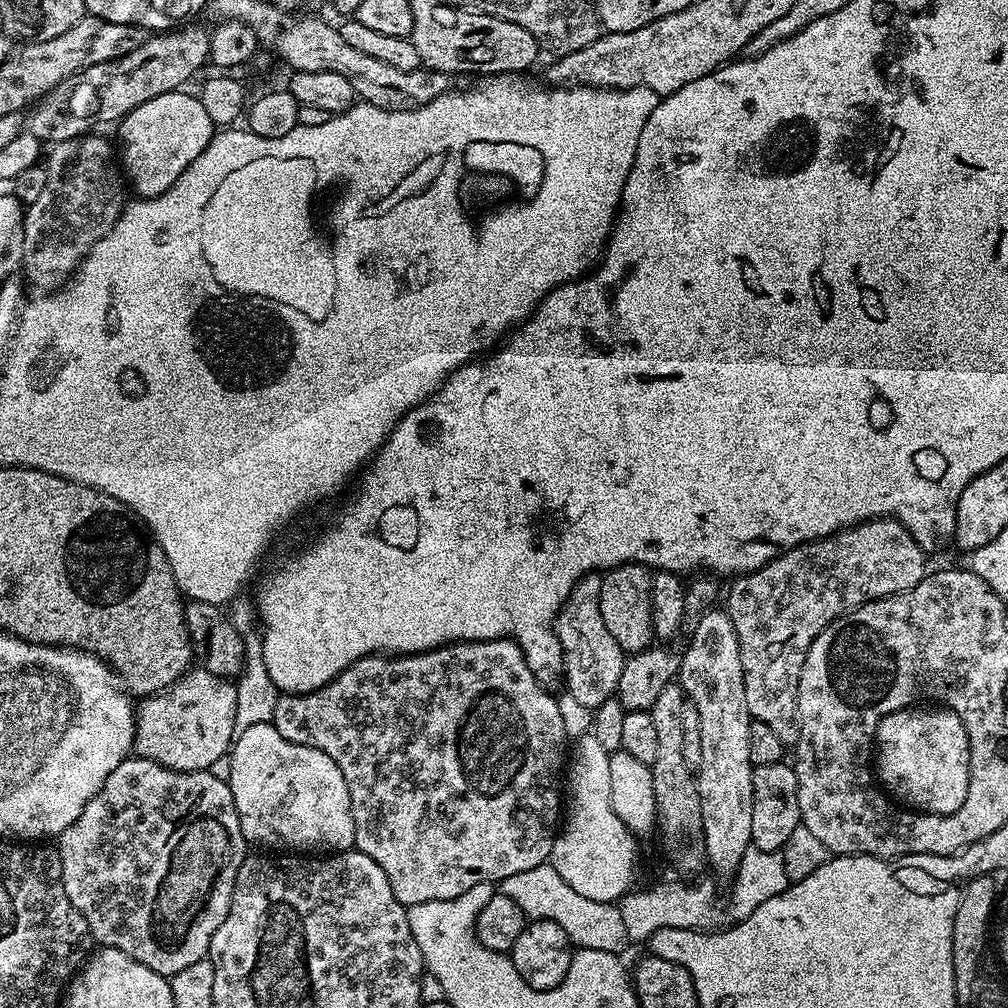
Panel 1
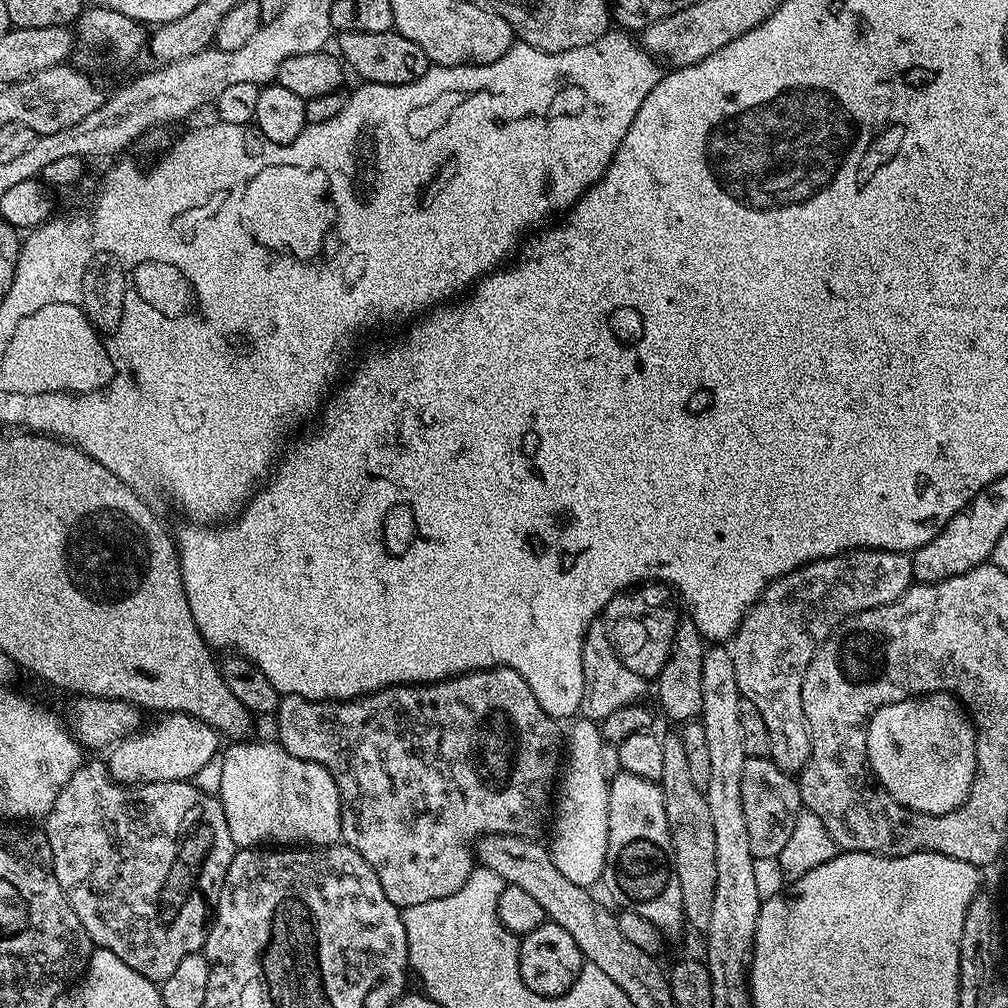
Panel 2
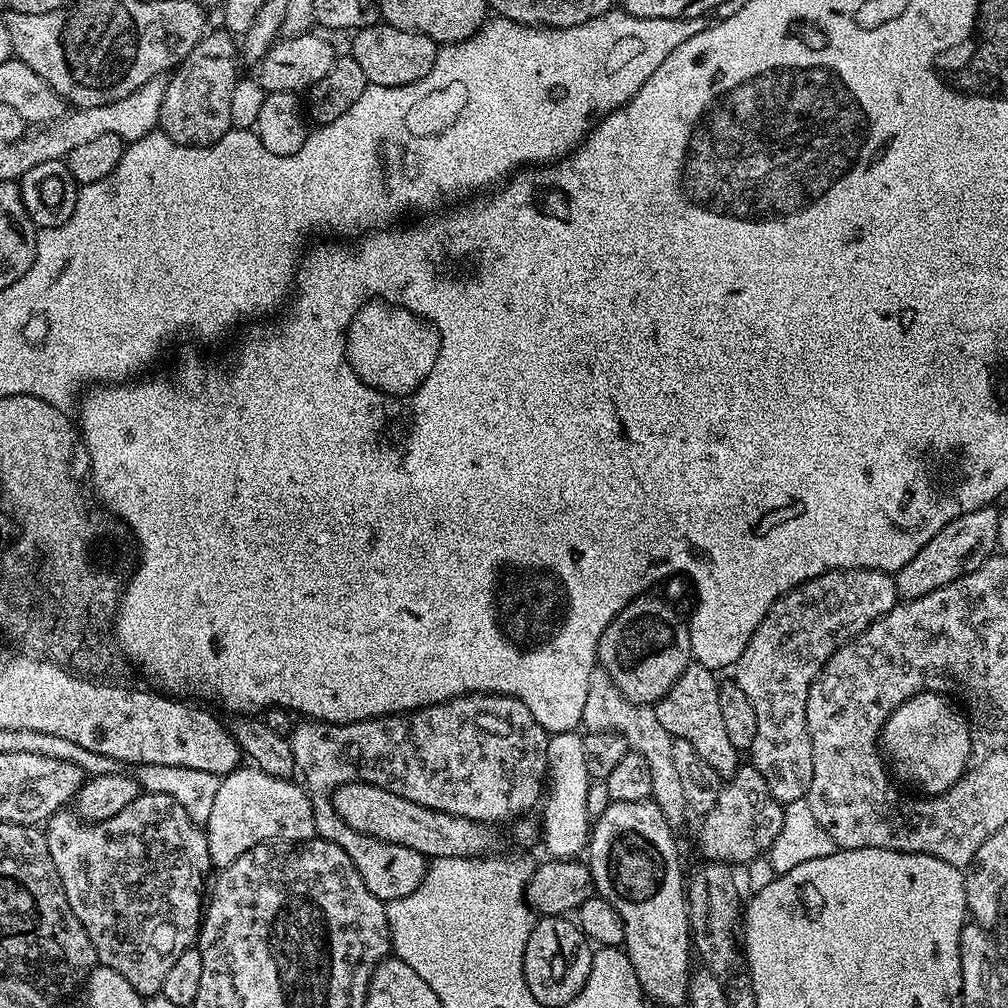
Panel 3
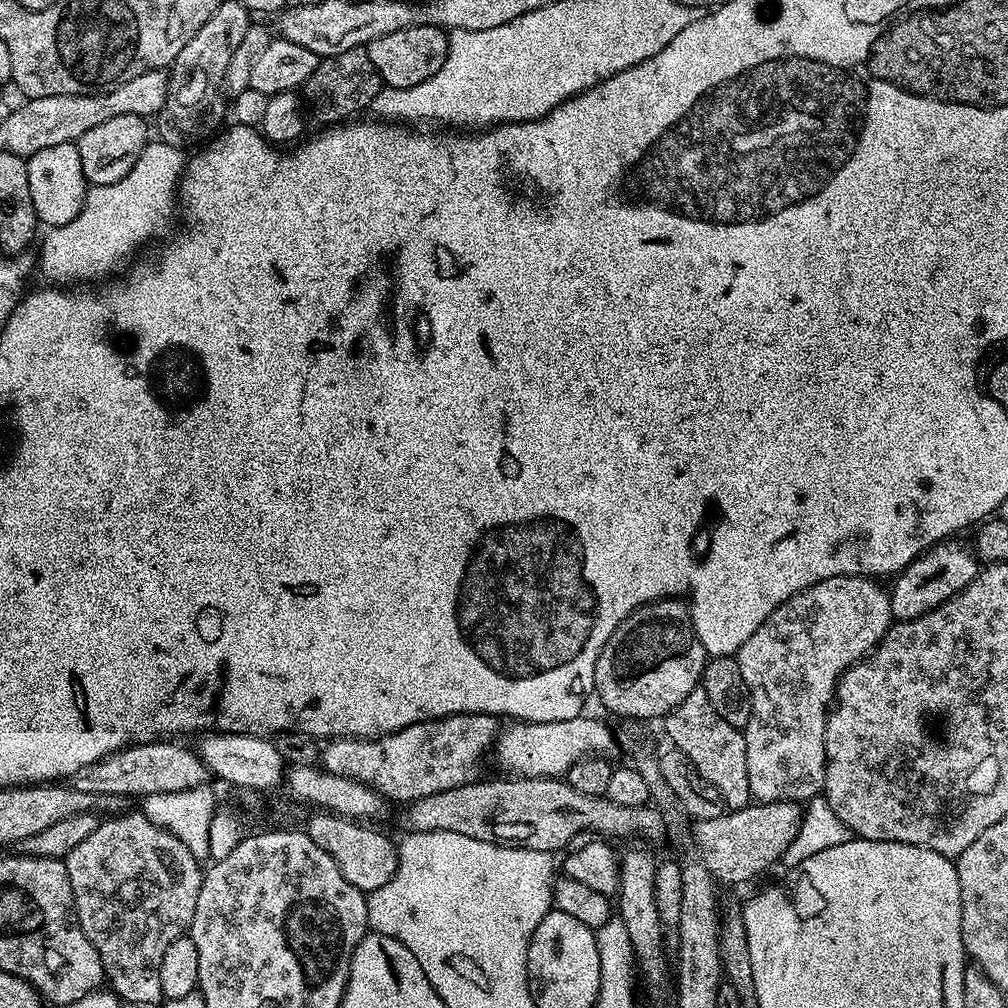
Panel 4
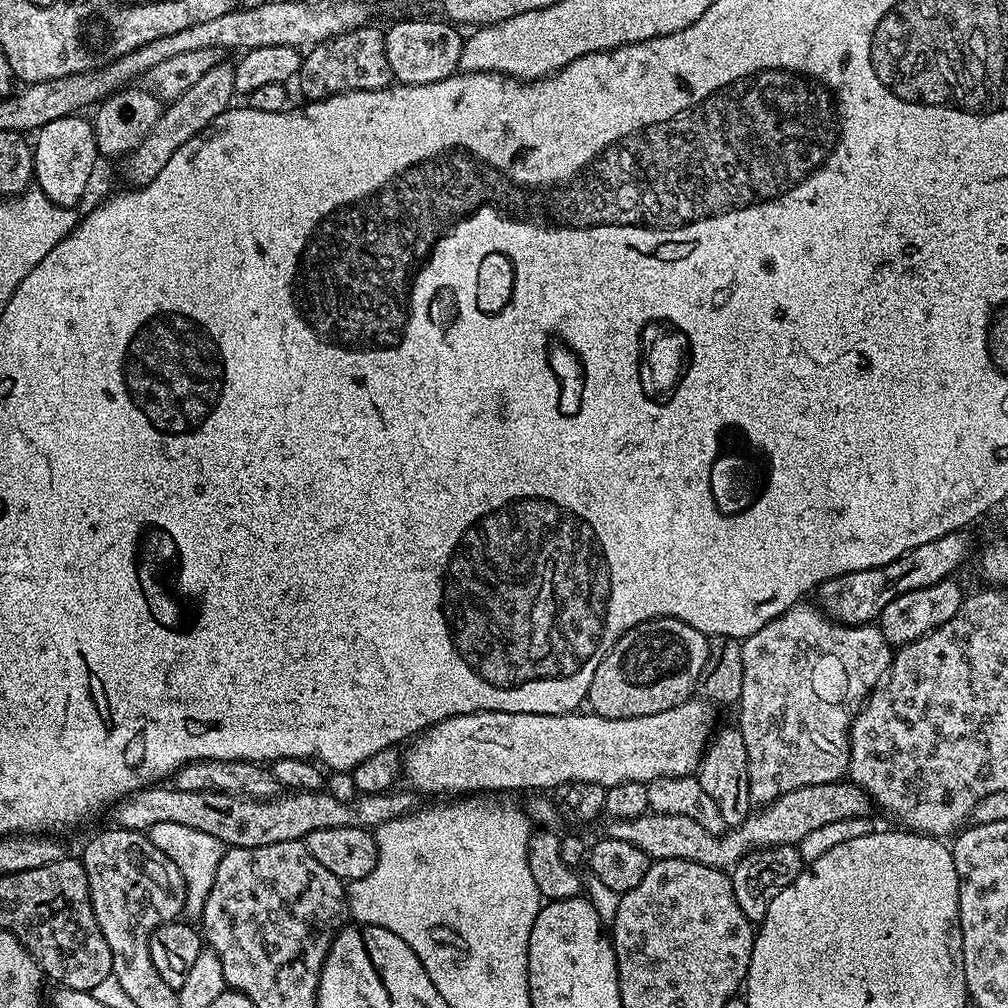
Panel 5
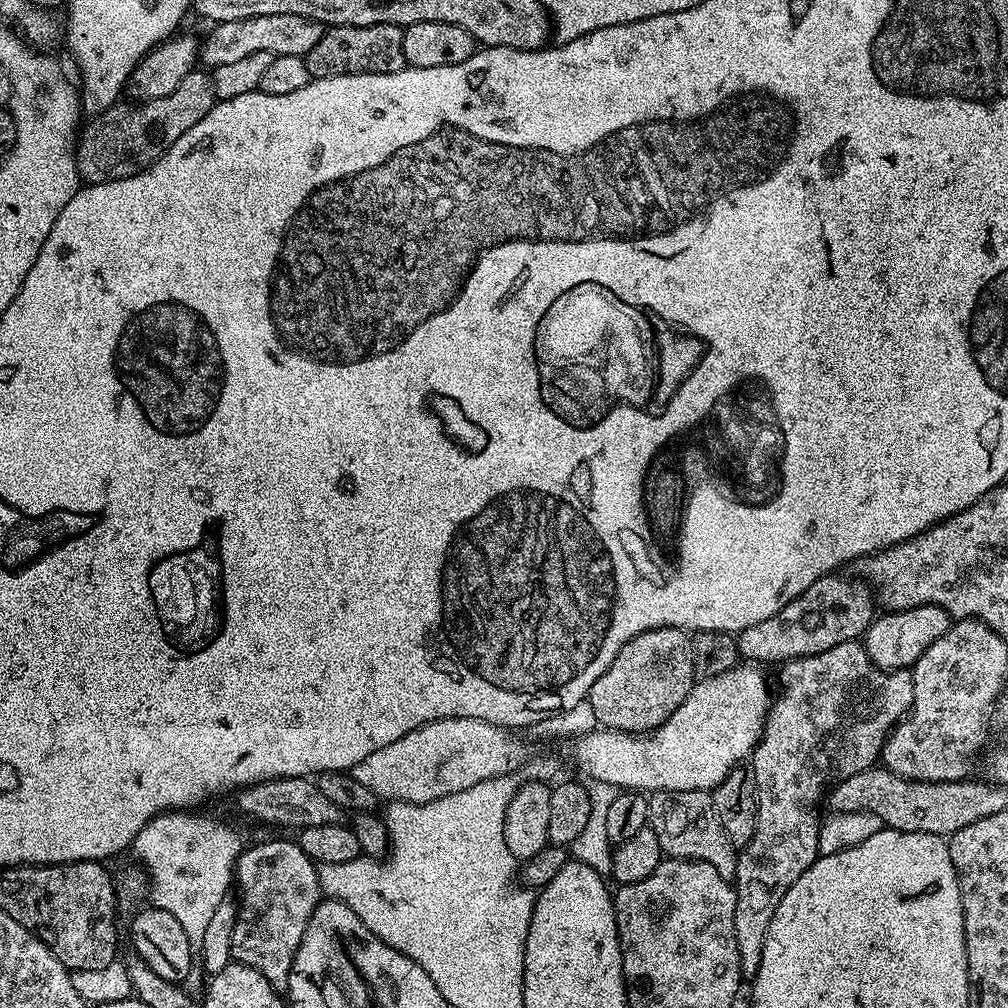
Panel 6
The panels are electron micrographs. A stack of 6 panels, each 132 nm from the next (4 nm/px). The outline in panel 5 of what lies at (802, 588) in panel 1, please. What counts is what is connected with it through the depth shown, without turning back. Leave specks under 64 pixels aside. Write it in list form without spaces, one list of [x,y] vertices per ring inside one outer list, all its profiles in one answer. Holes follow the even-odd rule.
[[[801,602],[795,604],[793,608],[786,609],[778,618],[766,622],[766,626],[762,626],[762,630],[743,637],[742,640],[742,666],[744,669],[742,670],[742,694],[738,705],[738,711],[740,711],[738,727],[742,734],[742,742],[746,742],[750,798],[753,805],[756,806],[773,804],[782,794],[786,794],[790,790],[798,790],[802,786],[818,786],[845,779],[848,770],[848,731],[852,728],[854,718],[867,702],[868,695],[887,677],[888,667],[892,665],[893,645],[888,643],[888,639],[880,633],[880,629],[875,623],[842,624],[833,619],[822,607],[815,603],[813,605],[808,603]]]

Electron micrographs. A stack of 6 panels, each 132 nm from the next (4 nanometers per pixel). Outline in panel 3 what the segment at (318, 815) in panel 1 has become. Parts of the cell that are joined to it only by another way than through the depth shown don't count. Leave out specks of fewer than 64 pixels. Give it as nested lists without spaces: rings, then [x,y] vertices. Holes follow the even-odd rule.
[[[241,766],[221,779],[206,825],[210,858],[217,869],[230,866],[230,862],[246,854],[250,846],[310,840],[317,835],[312,800],[299,783],[292,783],[296,782],[271,776],[255,766]]]

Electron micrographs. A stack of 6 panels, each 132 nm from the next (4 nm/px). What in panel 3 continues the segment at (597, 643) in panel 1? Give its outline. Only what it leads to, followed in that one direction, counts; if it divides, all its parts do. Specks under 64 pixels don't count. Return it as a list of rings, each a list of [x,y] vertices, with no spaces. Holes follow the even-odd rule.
[[[597,666],[590,678],[590,690],[586,690],[586,706],[582,706],[581,725],[588,732],[617,732],[626,738],[629,749],[642,758],[650,766],[650,786],[652,787],[651,800],[666,814],[666,822],[673,830],[680,830],[684,824],[684,815],[689,815],[690,809],[686,802],[686,794],[682,791],[682,781],[678,769],[674,766],[674,738],[658,722],[655,707],[650,704],[635,704],[614,686],[610,674]]]

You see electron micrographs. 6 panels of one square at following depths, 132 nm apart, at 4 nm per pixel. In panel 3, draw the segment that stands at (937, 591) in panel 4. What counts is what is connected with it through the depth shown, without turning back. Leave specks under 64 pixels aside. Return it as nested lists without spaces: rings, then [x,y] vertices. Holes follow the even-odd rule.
[[[989,506],[962,514],[954,518],[954,522],[942,526],[942,530],[938,530],[938,534],[934,534],[934,538],[930,538],[930,542],[926,542],[926,546],[922,546],[922,550],[918,550],[910,562],[906,562],[906,566],[894,573],[897,597],[901,601],[922,598],[962,578],[967,572],[978,570],[978,566],[982,566],[982,562],[989,560],[997,551],[999,521],[997,509]]]

